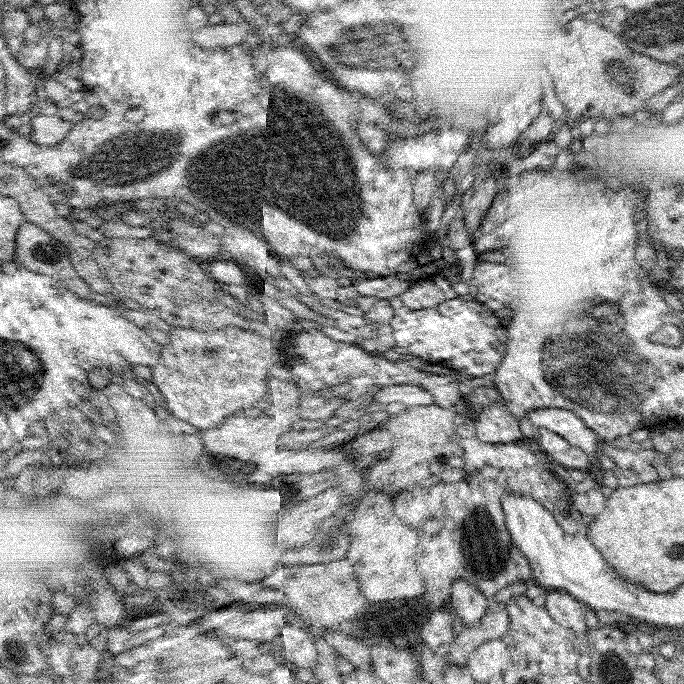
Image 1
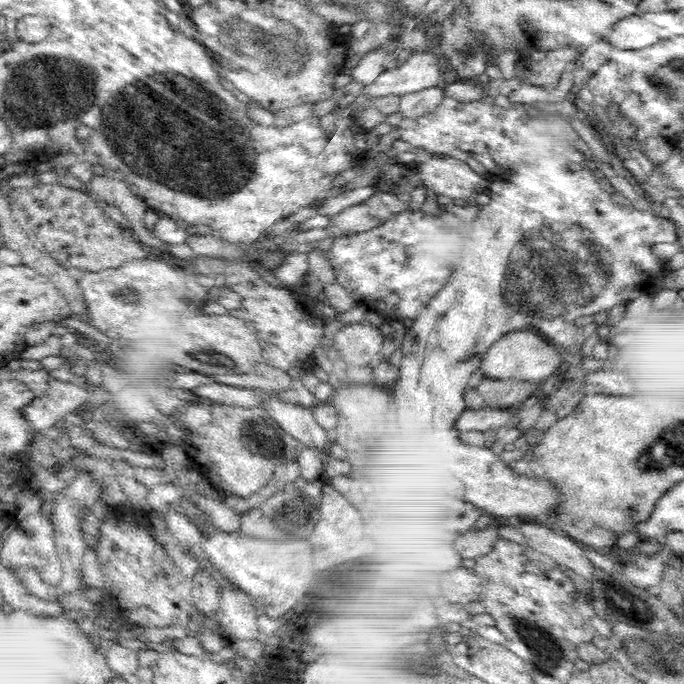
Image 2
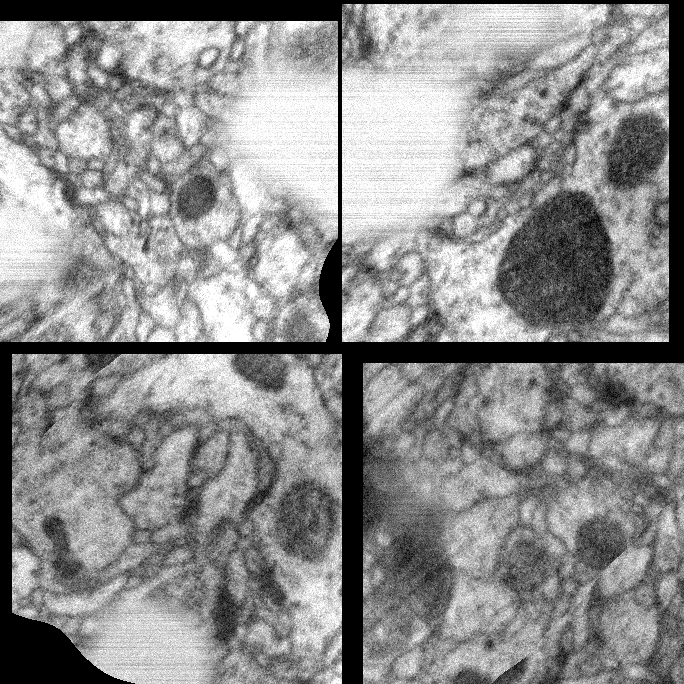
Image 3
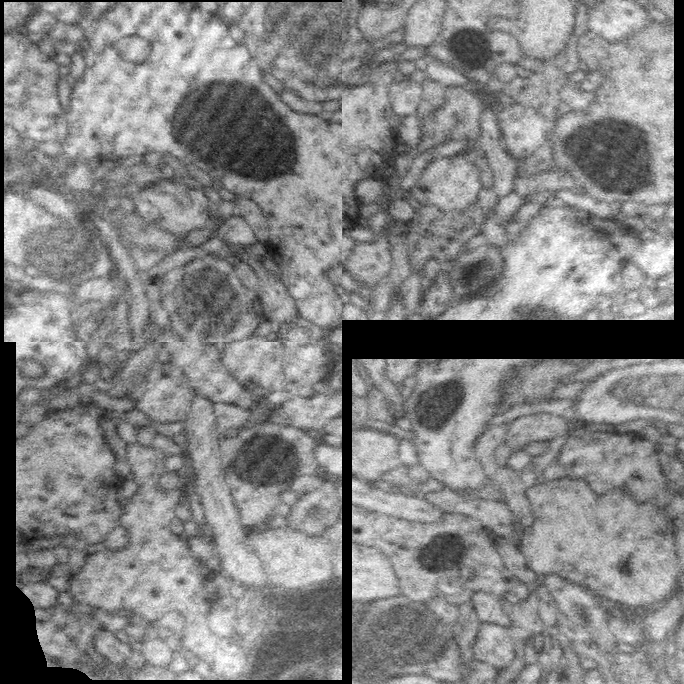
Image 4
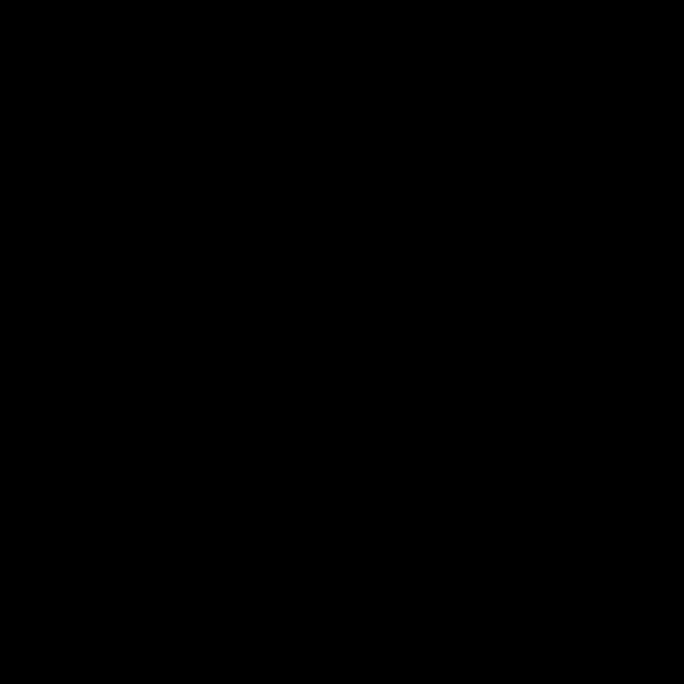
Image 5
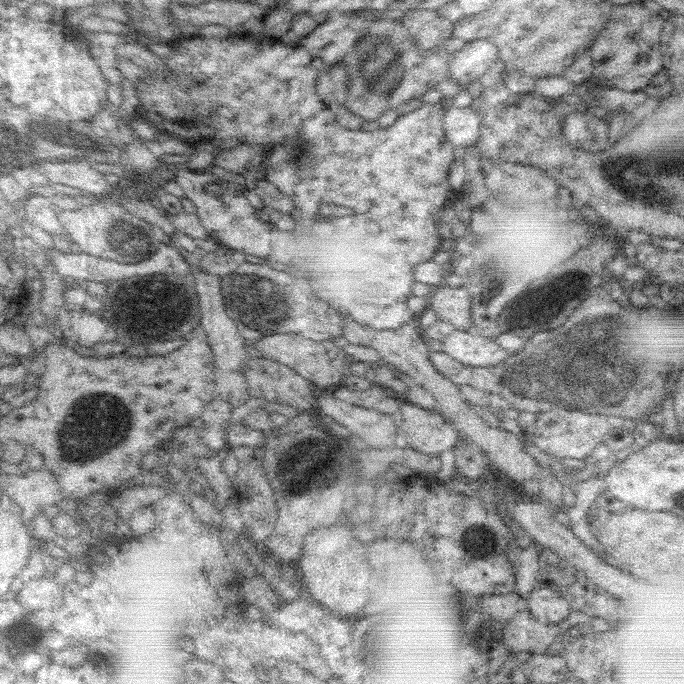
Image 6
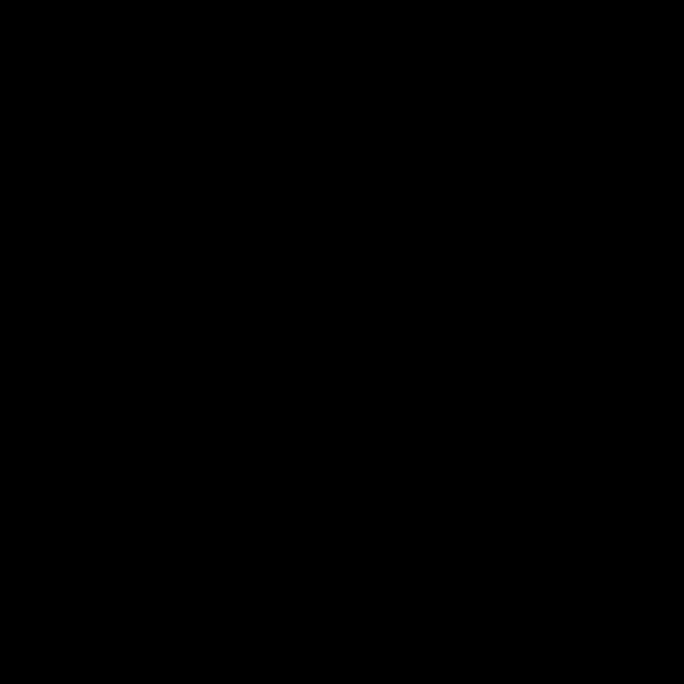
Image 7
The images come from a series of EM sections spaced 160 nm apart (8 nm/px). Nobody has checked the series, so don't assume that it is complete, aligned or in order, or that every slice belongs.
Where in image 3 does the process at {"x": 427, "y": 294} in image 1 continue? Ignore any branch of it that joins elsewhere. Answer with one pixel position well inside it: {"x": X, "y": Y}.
{"x": 45, "y": 55}

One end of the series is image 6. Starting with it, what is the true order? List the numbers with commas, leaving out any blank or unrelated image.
6, 4, 3, 2, 1

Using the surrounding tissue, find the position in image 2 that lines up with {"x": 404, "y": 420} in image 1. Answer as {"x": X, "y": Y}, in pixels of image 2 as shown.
{"x": 344, "y": 402}

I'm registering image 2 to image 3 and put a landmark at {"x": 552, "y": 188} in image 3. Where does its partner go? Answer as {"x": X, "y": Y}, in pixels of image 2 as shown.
{"x": 113, "y": 162}

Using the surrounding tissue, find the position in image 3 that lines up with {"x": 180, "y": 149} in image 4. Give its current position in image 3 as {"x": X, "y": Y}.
{"x": 559, "y": 201}

